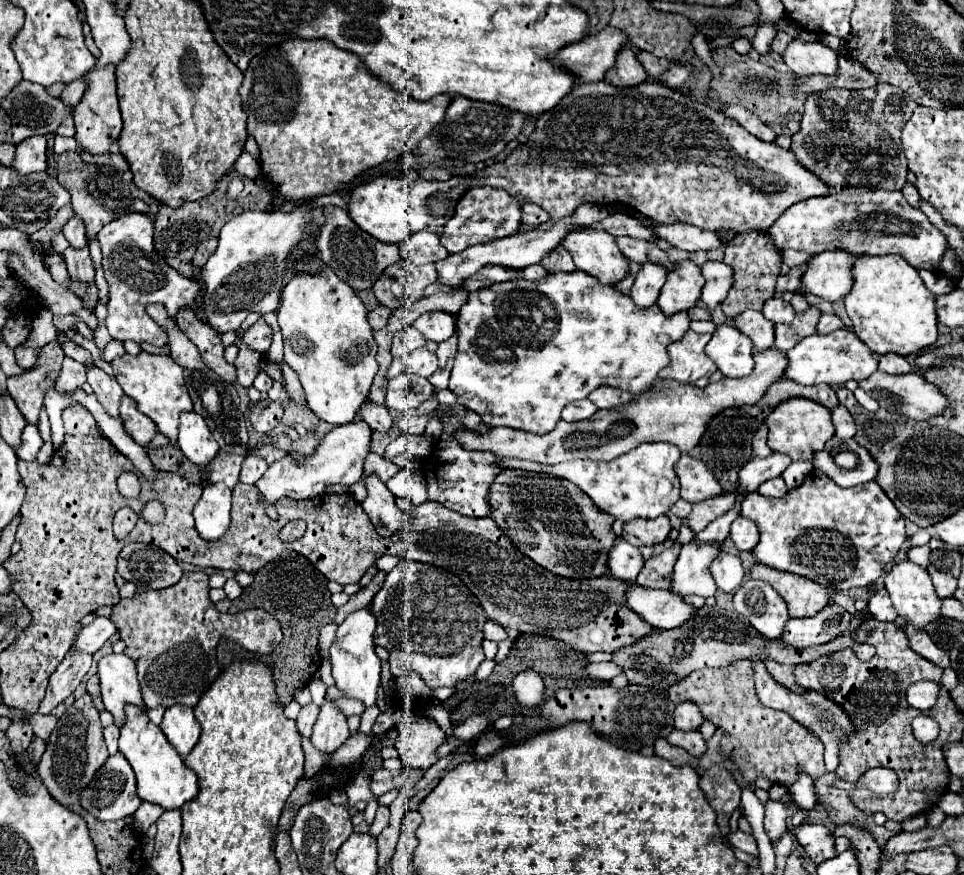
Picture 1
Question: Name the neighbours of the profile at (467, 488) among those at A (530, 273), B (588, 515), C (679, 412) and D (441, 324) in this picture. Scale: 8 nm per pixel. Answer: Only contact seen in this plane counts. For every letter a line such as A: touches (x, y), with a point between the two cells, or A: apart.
A: apart
B: touches (487, 493)
C: touches (473, 451)
D: apart

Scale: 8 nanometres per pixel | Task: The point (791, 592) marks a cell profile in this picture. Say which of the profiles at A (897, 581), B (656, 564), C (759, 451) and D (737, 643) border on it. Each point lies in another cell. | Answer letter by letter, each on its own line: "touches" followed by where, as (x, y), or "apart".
A: apart
B: apart
C: apart
D: apart

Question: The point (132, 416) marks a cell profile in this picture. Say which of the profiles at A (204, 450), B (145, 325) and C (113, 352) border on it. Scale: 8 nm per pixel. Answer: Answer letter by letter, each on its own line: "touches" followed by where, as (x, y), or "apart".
A: apart
B: apart
C: apart

